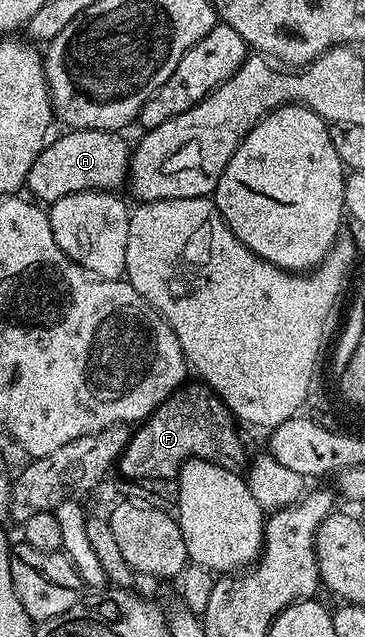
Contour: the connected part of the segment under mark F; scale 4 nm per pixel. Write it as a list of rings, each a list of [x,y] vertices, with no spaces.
[[[222,397],[217,403],[211,403],[211,419],[173,419],[169,413],[163,413],[161,405],[132,430],[131,447],[126,447],[119,458],[127,459],[127,463],[119,463],[119,473],[127,480],[153,483],[157,479],[176,478],[181,464],[194,457],[215,463],[232,473],[241,473],[246,468],[247,455],[245,457],[245,445],[237,430],[238,422]]]

